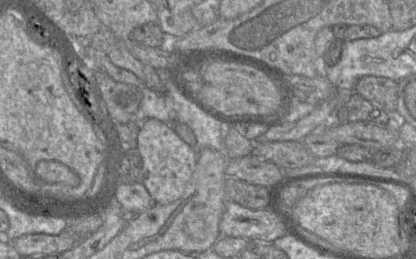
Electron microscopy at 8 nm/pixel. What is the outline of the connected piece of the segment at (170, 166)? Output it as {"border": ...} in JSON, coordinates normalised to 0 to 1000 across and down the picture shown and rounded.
{"border":[[[358,456],[337,479],[327,575],[341,610],[339,707],[370,780],[401,792],[428,772],[469,660],[476,579],[440,544],[413,483],[375,456]]]}

